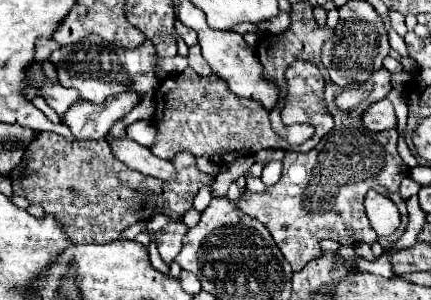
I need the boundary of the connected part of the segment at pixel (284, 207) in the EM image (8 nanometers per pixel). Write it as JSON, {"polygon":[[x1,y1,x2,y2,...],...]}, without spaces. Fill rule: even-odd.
{"polygon":[[381,68,375,70,369,78,371,82,371,96,361,104,361,108,355,108,353,112,337,110,333,104,333,96,341,92,339,86,335,86,329,76,325,76,325,90,327,90,327,106,335,120,333,130,321,138,321,142,305,152,285,152,283,158,283,172,277,184,267,188,261,194,253,194,249,190,243,192,243,198,237,200,239,208,243,208,249,216,255,216,259,222,267,226,271,232,275,244,283,252,285,260,291,264,291,268,297,272,305,268,305,264,321,254,319,240,329,238,345,246,353,246,357,242,375,244,379,242,379,236,375,236,375,230,371,228,367,214,365,214,365,194,369,190,375,190,389,200,393,200,401,214,401,226,381,240,385,248,391,246,407,228,409,216,405,200,399,194,399,184,409,174,409,168,397,154,397,130,385,130,385,132,369,132,363,126,363,112,369,104,383,100,391,90,391,74]]}

